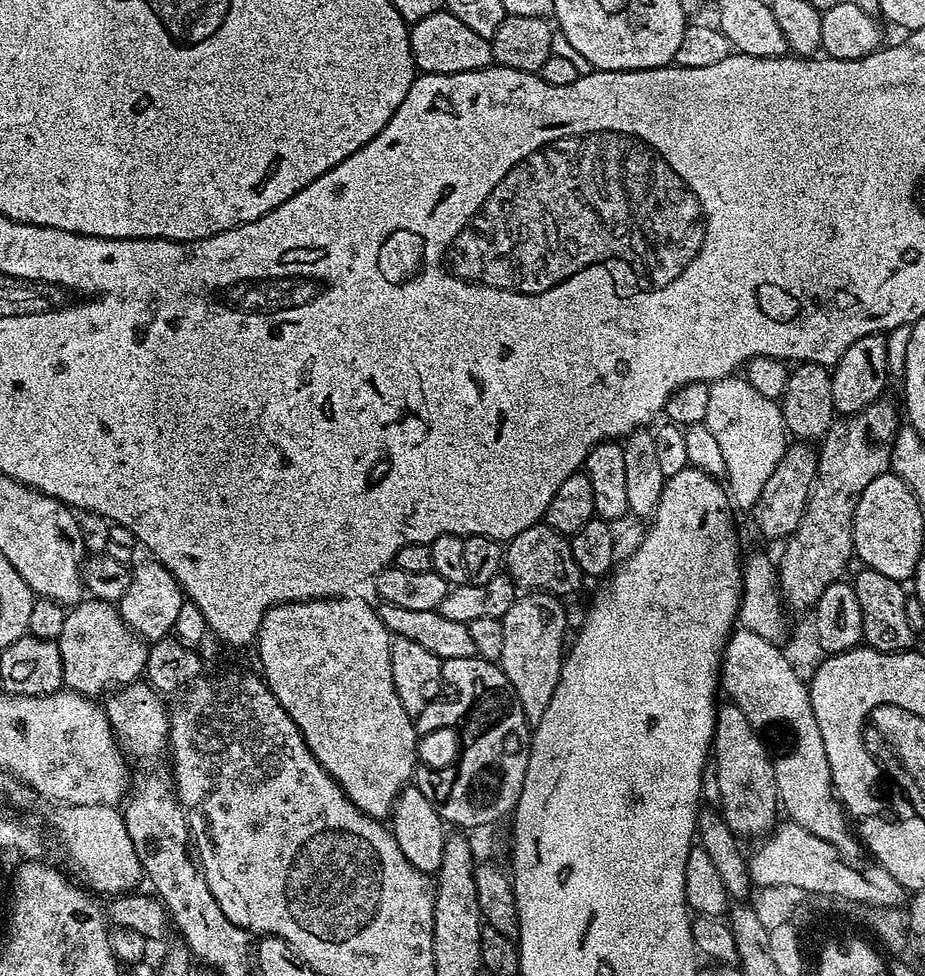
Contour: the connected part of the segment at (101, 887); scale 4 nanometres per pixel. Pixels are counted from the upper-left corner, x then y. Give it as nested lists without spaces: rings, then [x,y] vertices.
[[[73,804],[59,809],[60,817],[56,820],[56,832],[68,851],[68,856],[80,867],[80,872],[97,888],[95,891],[112,892],[111,894],[128,894],[139,880],[142,880],[138,854],[134,854],[134,844],[130,842],[130,834],[126,834],[126,824],[119,807],[110,804],[84,806]]]

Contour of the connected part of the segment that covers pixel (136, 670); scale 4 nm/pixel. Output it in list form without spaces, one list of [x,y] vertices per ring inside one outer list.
[[[84,598],[80,603],[71,605],[62,622],[62,634],[58,637],[58,643],[62,654],[64,688],[83,696],[100,698],[100,695],[103,697],[125,684],[135,683],[148,667],[149,645],[124,625],[119,607],[116,604],[108,604],[104,600]]]

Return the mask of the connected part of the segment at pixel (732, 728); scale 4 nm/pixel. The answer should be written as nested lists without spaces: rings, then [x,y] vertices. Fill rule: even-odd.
[[[724,702],[717,707],[716,735],[712,741],[711,755],[718,768],[719,793],[721,795],[718,808],[723,812],[724,820],[730,826],[733,834],[741,838],[747,838],[747,836],[763,838],[769,835],[778,823],[776,811],[779,813],[782,808],[778,786],[774,778],[774,766],[772,765],[774,756],[771,751],[768,753],[763,739],[765,740],[765,737],[752,725],[750,718],[746,718],[746,714],[742,714],[742,710],[738,710],[736,704]]]

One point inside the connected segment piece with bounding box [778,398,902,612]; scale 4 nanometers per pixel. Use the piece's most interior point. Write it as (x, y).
(856, 449)

